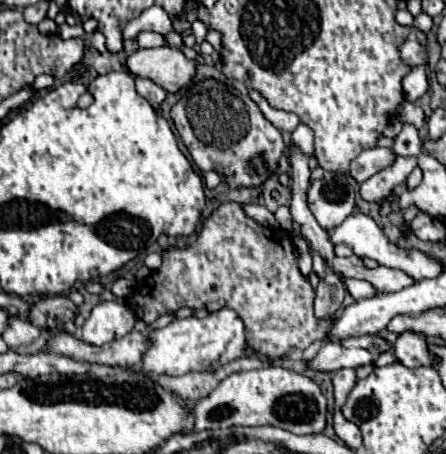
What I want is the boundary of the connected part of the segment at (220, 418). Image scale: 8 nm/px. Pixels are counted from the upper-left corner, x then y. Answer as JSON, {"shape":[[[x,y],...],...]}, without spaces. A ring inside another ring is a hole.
{"shape":[[[270,366],[262,370],[246,370],[230,374],[216,386],[216,390],[212,390],[206,398],[194,404],[192,414],[196,414],[196,432],[232,426],[280,426],[294,434],[320,434],[326,428],[326,396],[320,392],[318,384],[314,384],[308,376],[286,368]]]}

